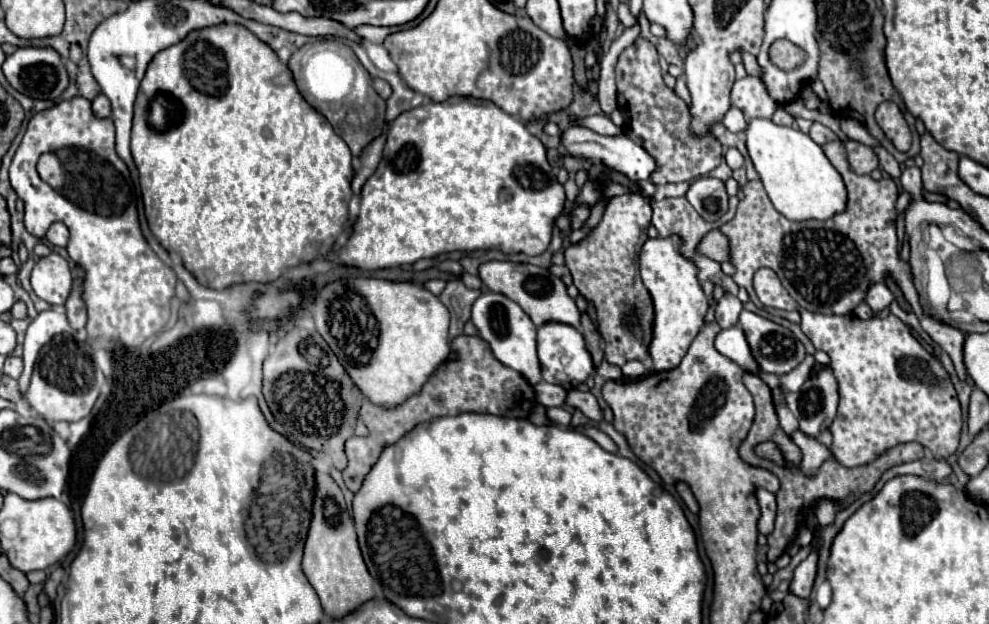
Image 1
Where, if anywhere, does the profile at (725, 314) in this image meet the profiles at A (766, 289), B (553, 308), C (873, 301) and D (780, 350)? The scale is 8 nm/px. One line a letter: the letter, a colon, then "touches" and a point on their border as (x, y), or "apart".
A: apart
B: apart
C: apart
D: touches (739, 317)

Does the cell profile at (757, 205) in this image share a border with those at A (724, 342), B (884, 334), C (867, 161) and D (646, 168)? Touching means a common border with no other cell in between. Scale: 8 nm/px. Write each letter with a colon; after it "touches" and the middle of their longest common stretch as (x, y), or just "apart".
A: apart
B: touches (823, 313)
C: touches (848, 162)
D: apart

